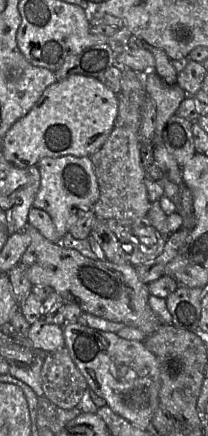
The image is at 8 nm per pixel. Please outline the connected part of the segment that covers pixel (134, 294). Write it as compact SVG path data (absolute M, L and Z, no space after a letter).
M30 225L26 226L25 231L30 236L30 244L20 264L25 268L33 285L48 285L63 298L63 301L78 304L83 312L113 322L122 322L126 326L138 328L145 335L152 334L162 325L148 304L148 285L139 279L133 265L93 260L75 249L51 242Z

